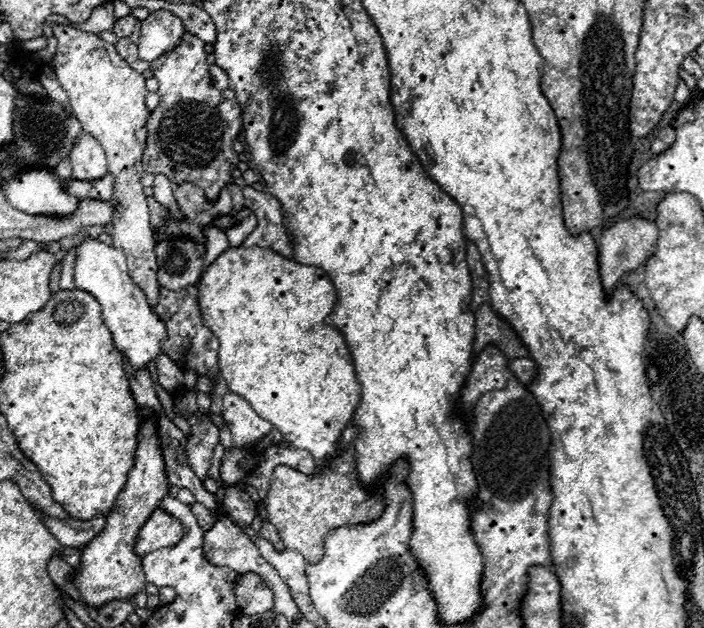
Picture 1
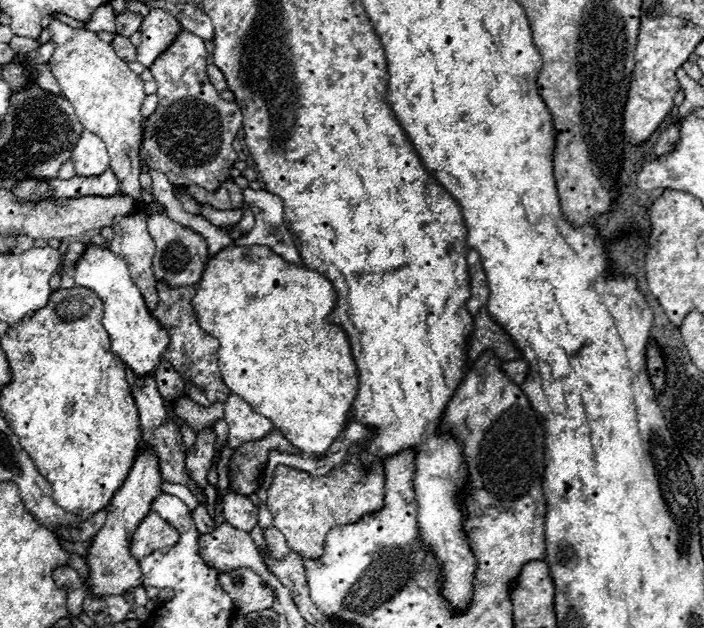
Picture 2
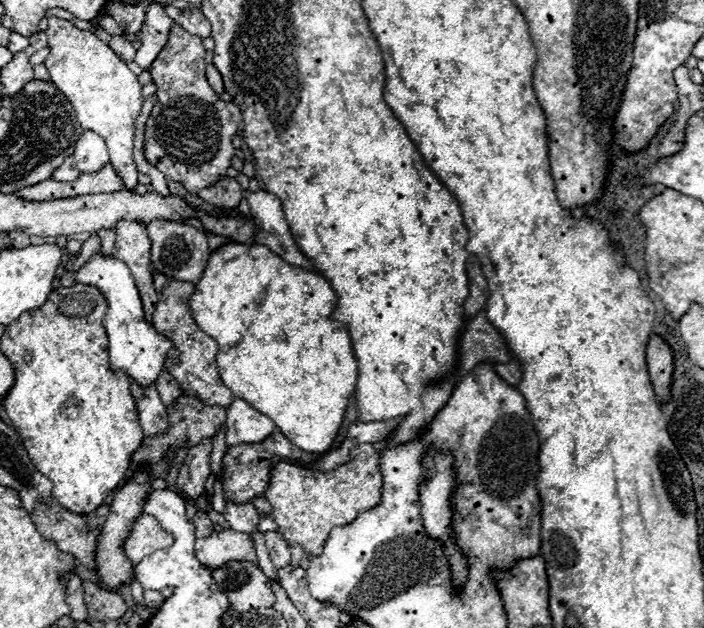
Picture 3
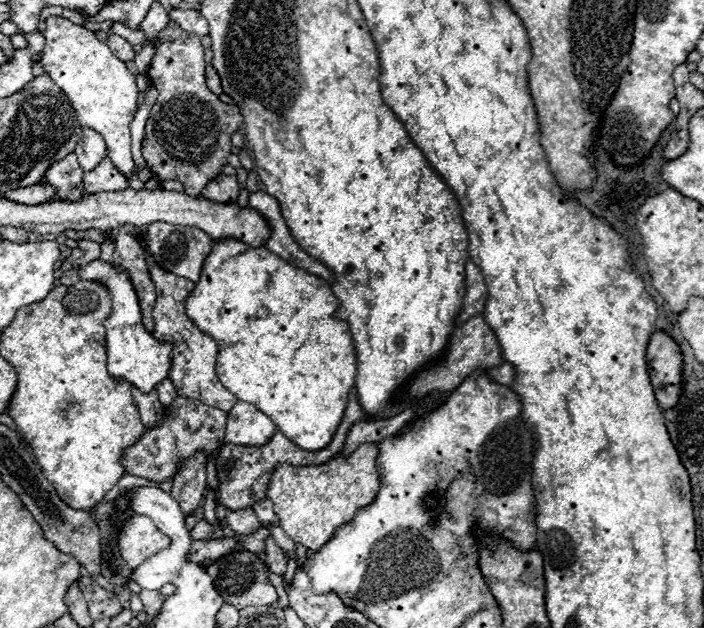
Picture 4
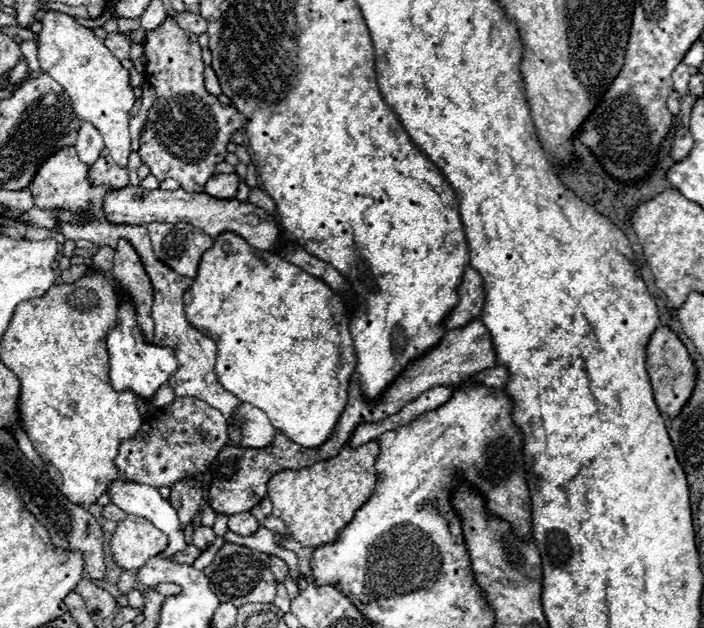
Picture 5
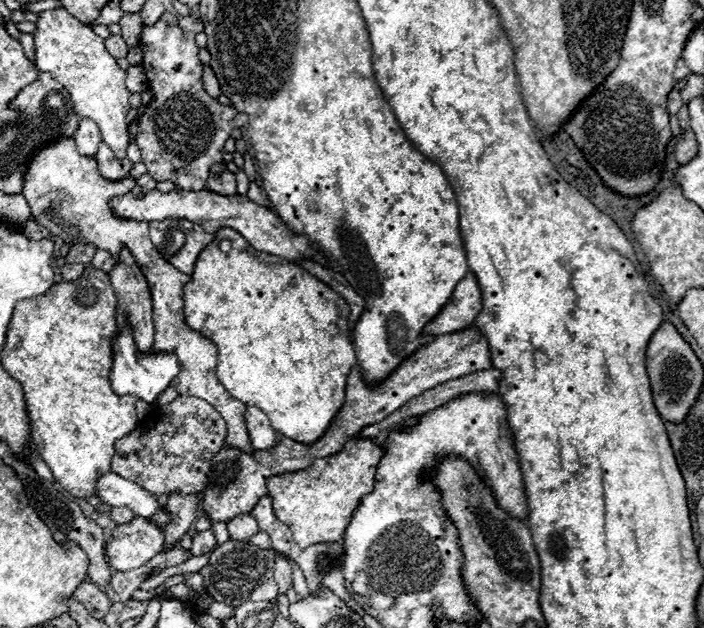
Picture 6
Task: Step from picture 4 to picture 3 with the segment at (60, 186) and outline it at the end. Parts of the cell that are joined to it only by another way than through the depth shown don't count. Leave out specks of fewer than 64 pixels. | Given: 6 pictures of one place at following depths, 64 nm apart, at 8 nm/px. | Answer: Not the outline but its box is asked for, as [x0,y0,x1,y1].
[52,158,80,182]

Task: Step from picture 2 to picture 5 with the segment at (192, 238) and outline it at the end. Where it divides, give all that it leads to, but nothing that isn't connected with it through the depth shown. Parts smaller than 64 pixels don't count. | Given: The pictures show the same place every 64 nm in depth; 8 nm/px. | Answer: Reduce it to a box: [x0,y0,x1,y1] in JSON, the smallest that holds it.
[148,222,212,278]

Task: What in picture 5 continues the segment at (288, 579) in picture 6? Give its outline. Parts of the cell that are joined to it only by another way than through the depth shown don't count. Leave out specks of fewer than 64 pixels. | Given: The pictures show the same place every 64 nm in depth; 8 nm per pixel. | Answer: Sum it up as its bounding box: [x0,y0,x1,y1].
[270,554,288,582]

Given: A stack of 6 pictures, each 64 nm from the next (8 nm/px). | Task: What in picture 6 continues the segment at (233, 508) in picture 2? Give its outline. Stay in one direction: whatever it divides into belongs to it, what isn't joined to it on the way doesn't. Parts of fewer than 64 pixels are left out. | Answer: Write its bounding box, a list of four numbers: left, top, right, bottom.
[228,514,260,540]

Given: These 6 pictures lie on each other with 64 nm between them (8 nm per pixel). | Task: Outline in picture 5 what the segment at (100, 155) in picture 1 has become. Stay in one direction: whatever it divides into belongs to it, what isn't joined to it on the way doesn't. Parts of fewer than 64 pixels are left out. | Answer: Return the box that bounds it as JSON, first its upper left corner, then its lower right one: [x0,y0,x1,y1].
[74,122,104,166]

